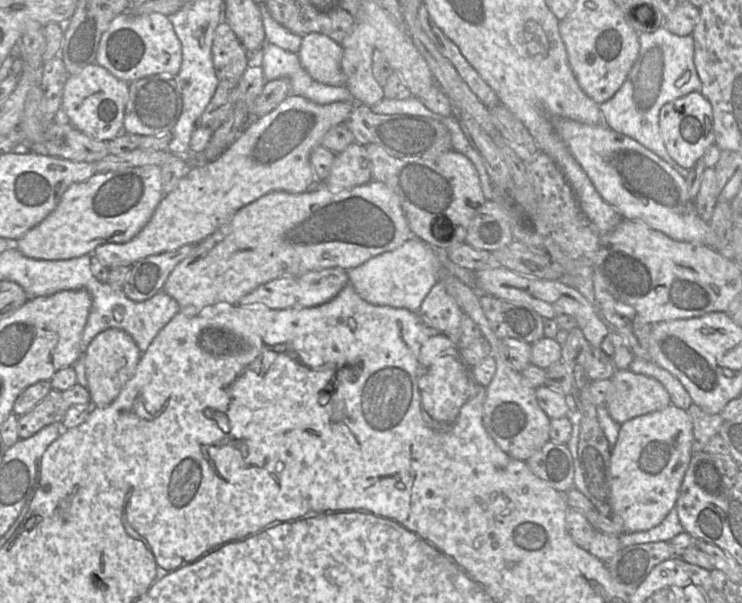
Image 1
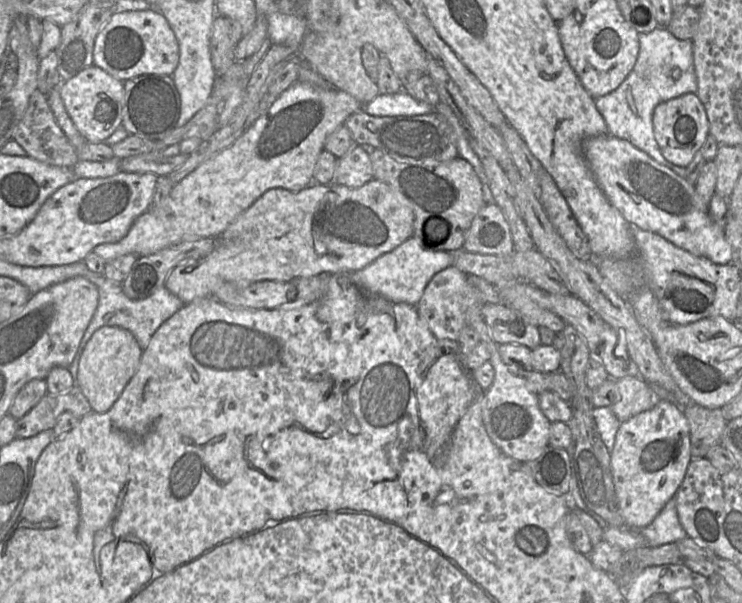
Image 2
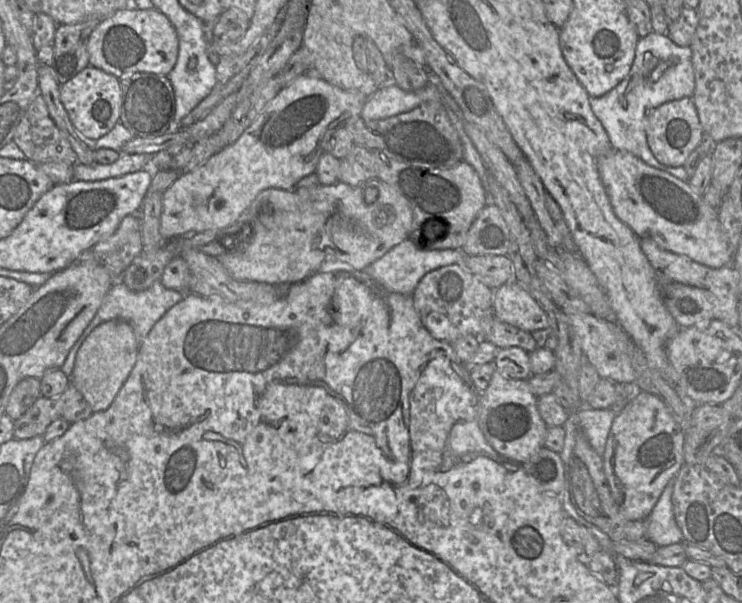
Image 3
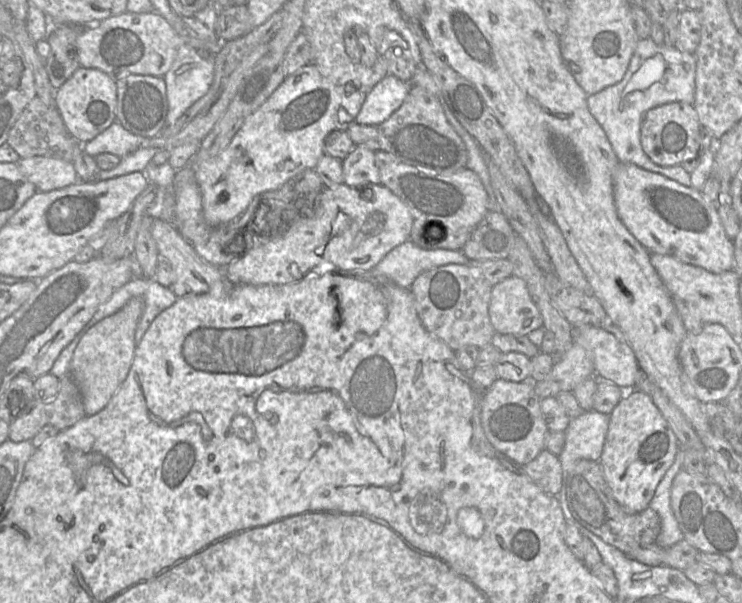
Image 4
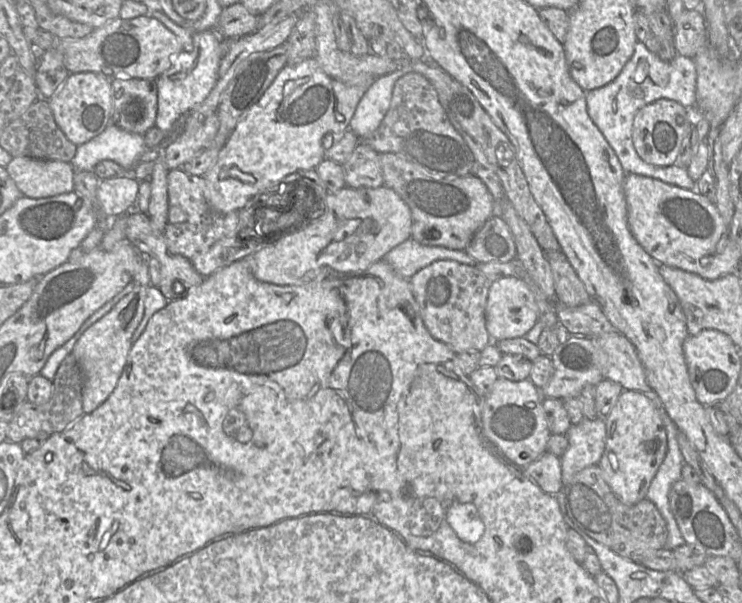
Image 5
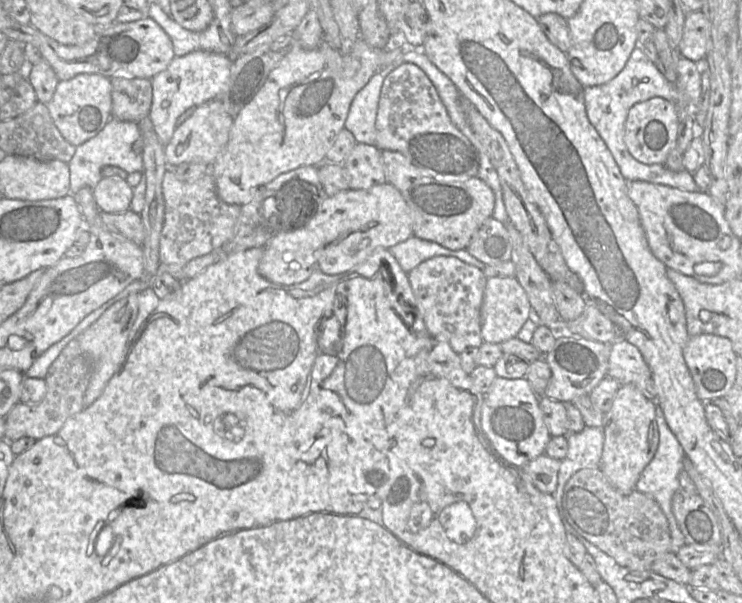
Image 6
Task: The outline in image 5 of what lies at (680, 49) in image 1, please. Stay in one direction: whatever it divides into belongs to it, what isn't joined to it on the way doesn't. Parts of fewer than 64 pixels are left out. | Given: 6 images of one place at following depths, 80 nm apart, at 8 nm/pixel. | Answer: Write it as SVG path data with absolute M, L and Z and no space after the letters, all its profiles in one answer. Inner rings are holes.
M638 41L633 55L612 82L586 92L586 106L590 118L614 150L626 174L638 174L684 189L695 190L696 182L690 178L686 167L676 164L670 166L648 164L638 155L632 140L633 121L639 109L662 98L674 100L686 108L693 108L696 103L694 96L696 96L696 67L693 59L676 55L673 60L665 62L656 53L650 52L644 42Z

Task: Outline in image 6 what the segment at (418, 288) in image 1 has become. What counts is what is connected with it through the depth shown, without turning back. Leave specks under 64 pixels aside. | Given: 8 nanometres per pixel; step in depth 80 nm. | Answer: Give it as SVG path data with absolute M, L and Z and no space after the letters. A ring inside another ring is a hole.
M414 235L389 248L389 250L407 274L423 261L435 256L453 256L482 271L486 266L473 257L467 249L450 250L436 242L420 239Z

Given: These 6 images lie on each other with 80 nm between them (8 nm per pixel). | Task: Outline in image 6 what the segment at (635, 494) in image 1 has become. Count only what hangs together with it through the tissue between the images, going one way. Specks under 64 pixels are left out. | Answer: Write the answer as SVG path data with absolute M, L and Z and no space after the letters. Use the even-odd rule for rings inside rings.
M624 384L620 385L610 410L603 416L604 441L600 470L622 494L629 494L635 490L641 473L657 450L659 433L655 409L655 403L647 399L634 385Z

